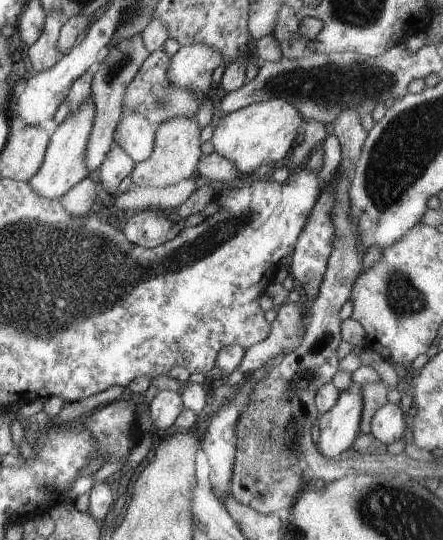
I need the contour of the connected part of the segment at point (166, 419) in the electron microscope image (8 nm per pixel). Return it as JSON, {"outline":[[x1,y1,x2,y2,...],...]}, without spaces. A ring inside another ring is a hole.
{"outline":[[180,391,159,392,149,404,152,430,166,432,173,428,172,425,184,407]]}

